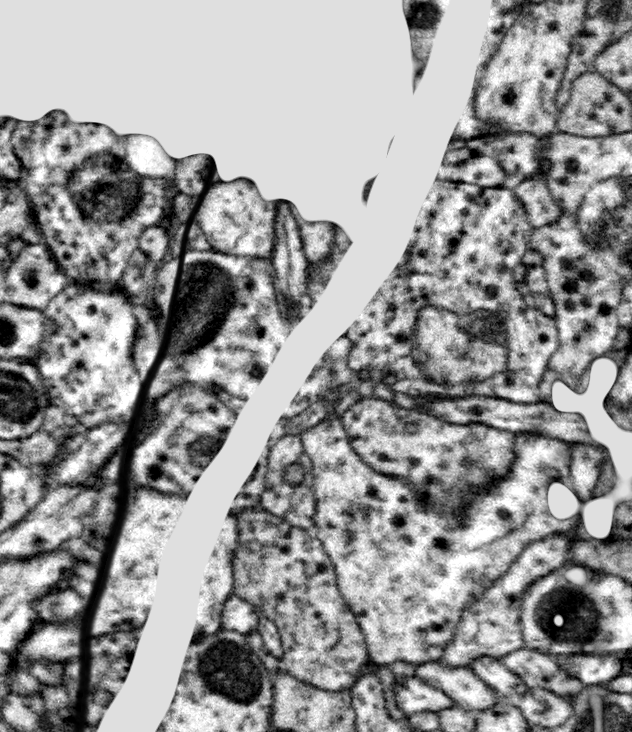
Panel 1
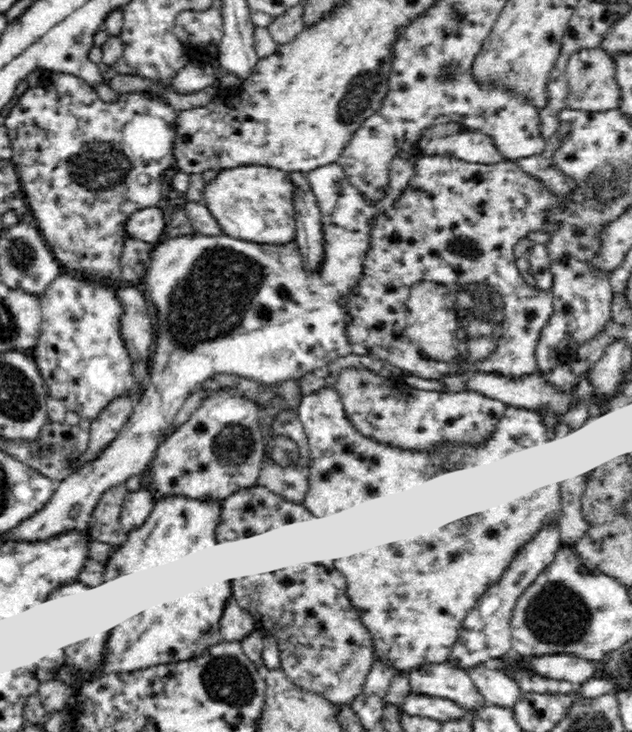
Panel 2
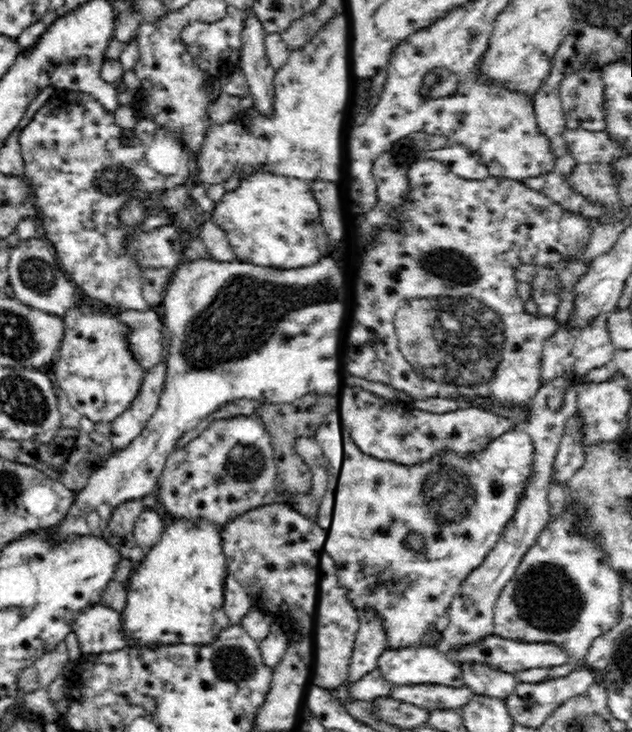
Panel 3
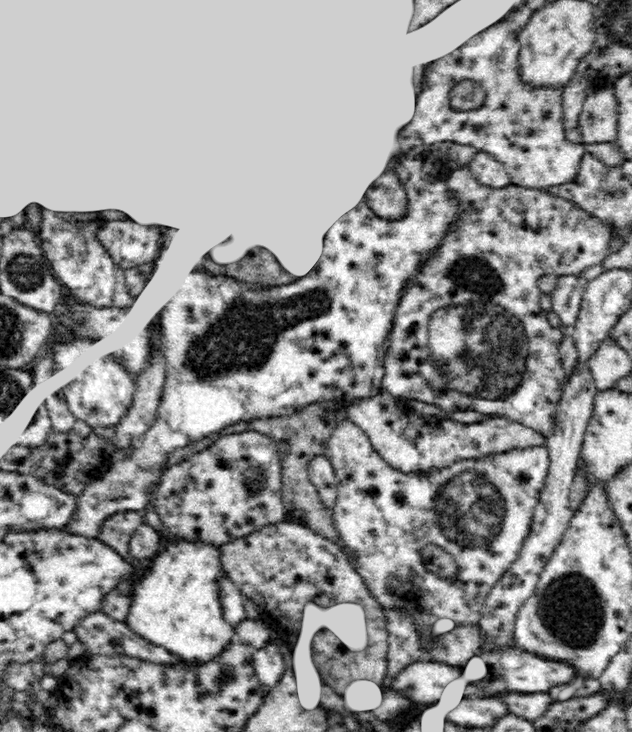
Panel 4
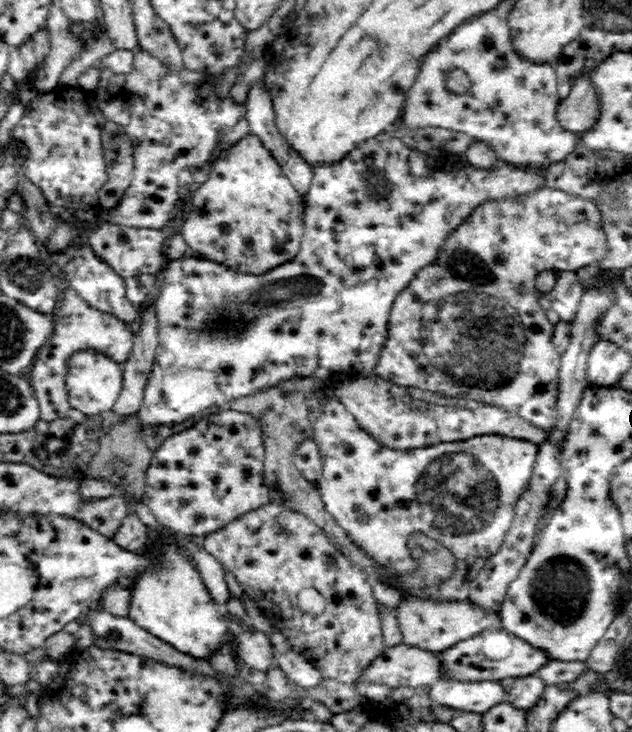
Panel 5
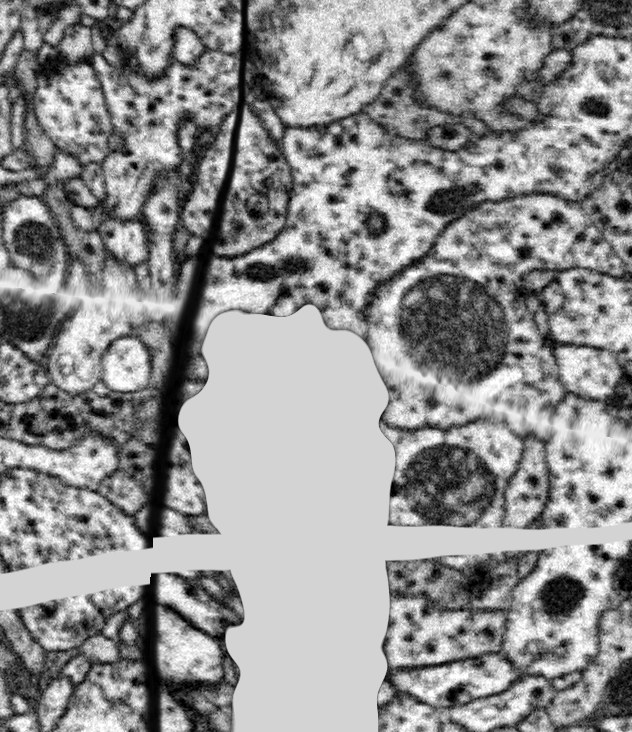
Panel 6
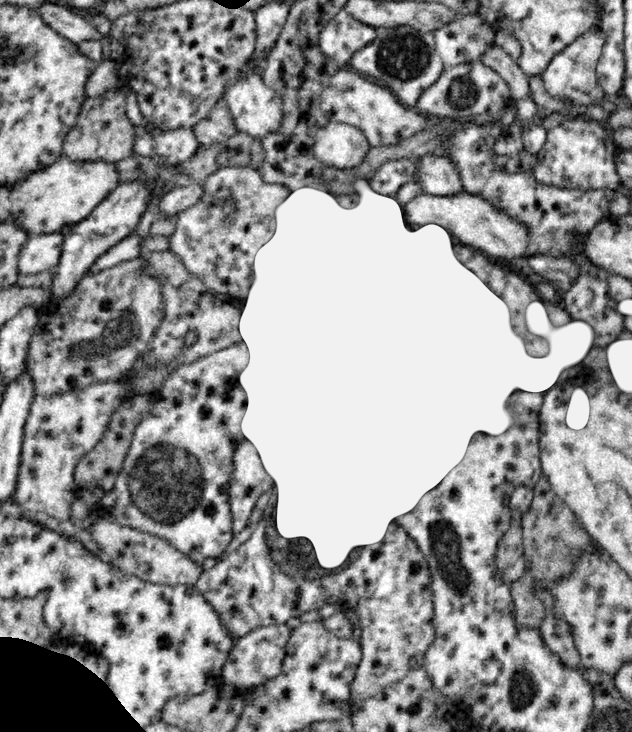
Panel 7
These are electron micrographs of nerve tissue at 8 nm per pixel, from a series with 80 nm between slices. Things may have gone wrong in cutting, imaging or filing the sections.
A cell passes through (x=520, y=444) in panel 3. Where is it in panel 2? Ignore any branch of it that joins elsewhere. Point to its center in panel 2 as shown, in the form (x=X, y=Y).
(x=415, y=571)

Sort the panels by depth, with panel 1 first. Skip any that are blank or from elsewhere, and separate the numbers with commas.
1, 2, 3, 4, 5, 6, 7

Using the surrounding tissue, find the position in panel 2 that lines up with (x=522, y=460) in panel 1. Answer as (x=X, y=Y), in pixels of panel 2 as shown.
(x=506, y=433)

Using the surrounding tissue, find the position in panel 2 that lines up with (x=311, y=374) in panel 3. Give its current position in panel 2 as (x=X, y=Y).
(x=290, y=348)

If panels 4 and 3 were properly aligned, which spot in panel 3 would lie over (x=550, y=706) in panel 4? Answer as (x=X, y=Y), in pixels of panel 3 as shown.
(x=528, y=688)

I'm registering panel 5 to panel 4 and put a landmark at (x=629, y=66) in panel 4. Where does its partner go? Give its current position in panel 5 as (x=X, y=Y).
(x=617, y=52)

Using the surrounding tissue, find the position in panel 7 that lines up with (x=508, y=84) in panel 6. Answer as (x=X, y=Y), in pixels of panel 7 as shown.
(x=550, y=615)

